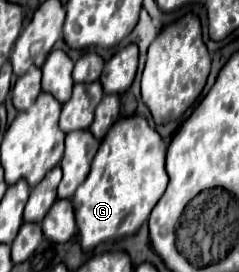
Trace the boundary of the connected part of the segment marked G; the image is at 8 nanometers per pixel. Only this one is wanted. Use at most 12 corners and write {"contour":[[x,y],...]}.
{"contour":[[118,119],[72,197],[84,251],[134,235],[164,195],[166,143]]}

